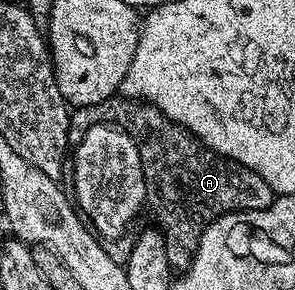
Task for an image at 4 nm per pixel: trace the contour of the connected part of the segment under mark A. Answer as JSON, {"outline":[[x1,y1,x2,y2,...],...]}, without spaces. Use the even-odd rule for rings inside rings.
{"outline":[[118,94,110,97,108,108,114,111,108,116,109,123,127,132,139,148,145,171,145,203,158,219,156,224,166,240,171,269,185,270,190,265,203,225,218,208,262,208,270,200,270,192,266,192,266,184,258,176,250,176,246,168,238,168,235,160,227,160,204,146,187,128,173,124,159,108]]}

